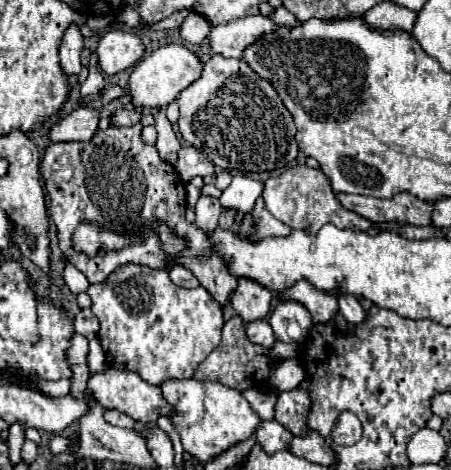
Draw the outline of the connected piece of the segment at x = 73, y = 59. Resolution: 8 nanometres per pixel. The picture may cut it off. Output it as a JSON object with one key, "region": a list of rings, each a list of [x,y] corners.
{"region":[[[72,24],[60,44],[60,66],[66,74],[78,74],[80,72],[80,52],[84,48],[84,36],[80,34],[80,28]]]}

